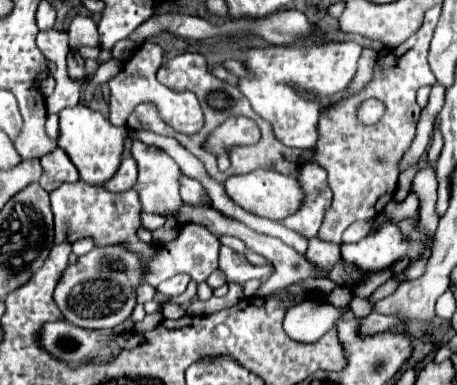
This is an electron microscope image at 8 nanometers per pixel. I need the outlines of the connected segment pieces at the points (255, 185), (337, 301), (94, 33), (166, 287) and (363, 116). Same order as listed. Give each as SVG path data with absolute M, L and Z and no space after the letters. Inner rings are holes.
M258 169L248 175L236 175L234 179L228 179L226 193L242 209L246 209L254 215L260 215L260 217L274 219L274 221L280 221L280 219L296 213L304 201L304 191L298 183L298 175L282 175L282 173L270 171L270 169Z
M336 287L330 295L324 295L324 301L328 301L335 307L346 307L350 305L352 297L354 297L354 293L348 287Z
M76 15L68 25L68 37L70 37L70 45L76 45L76 49L78 45L100 45L96 21L92 17Z
M180 273L180 275L174 275L174 277L170 277L168 281L160 283L160 287L156 287L156 289L158 289L158 293L164 295L164 297L176 297L176 295L184 293L188 281L190 281L190 277L188 277L186 273L184 273L184 275Z
M366 101L360 105L358 109L358 119L362 123L376 123L380 119L380 115L383 115L385 112L385 107L380 103L380 101Z

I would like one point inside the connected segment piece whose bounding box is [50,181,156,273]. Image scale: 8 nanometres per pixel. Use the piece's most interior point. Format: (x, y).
(81, 211)

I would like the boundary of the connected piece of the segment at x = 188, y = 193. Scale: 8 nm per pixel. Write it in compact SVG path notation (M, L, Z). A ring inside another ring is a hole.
M184 175L184 179L180 179L180 195L182 195L184 203L188 203L188 205L210 207L210 203L206 203L206 199L204 199L204 195L206 195L204 187L186 175Z

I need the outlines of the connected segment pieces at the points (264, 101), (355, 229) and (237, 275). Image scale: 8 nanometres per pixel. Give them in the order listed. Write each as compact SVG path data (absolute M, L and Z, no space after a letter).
M352 41L322 43L322 45L312 45L312 47L282 45L282 47L268 47L268 49L246 49L248 69L252 75L246 79L240 79L238 87L250 101L252 109L262 119L272 123L276 137L284 145L294 147L294 149L310 149L318 141L320 107L318 107L318 101L310 103L298 97L292 85L300 89L308 89L320 97L344 91L346 85L356 75L360 53L362 53L362 47Z
M352 223L352 227L348 227L344 231L344 237L342 237L342 243L358 243L362 237L366 237L370 233L370 225L372 223Z
M220 245L220 269L226 273L228 281L244 285L250 279L268 279L274 271L272 265L252 265L248 259L236 251L232 251L226 245Z

